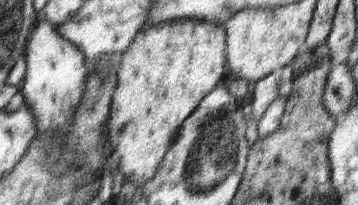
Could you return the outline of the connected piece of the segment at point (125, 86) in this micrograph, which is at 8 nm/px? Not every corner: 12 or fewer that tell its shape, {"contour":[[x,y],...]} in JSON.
{"contour":[[221,23],[143,29],[122,52],[108,143],[145,184],[226,77]]}

